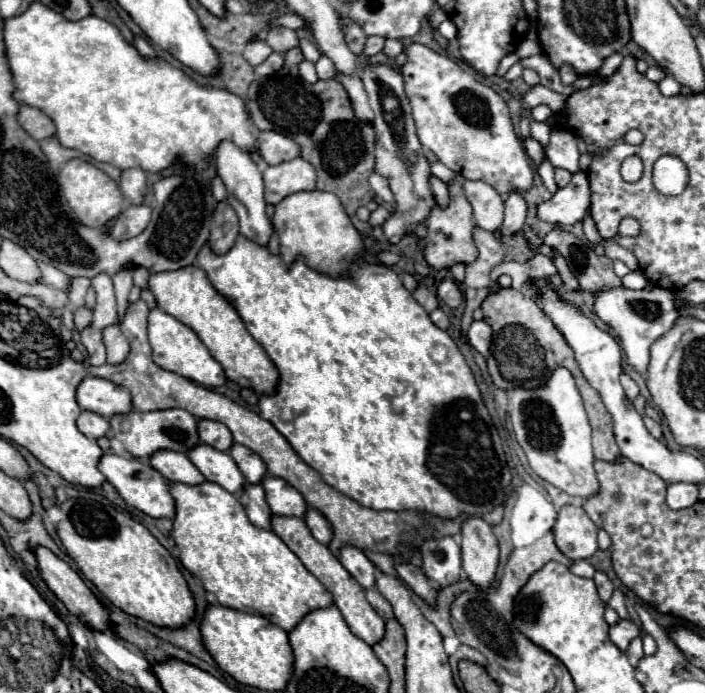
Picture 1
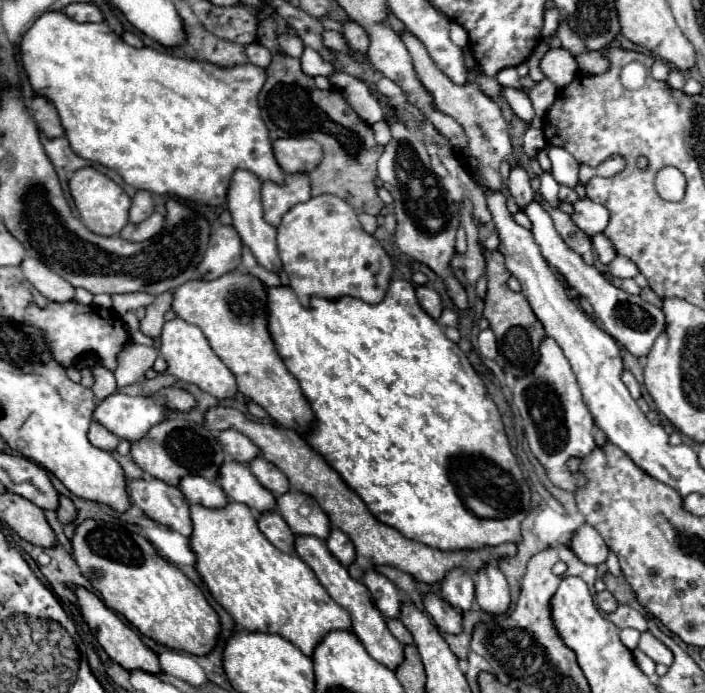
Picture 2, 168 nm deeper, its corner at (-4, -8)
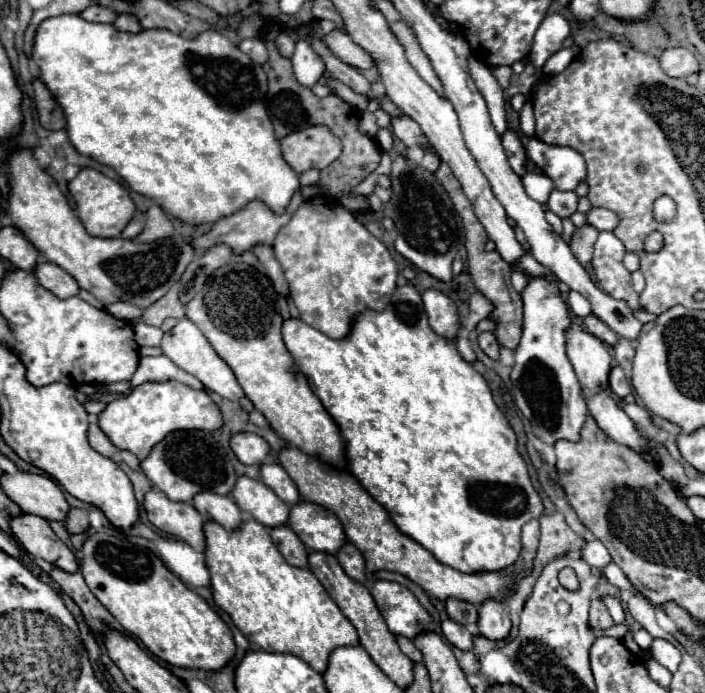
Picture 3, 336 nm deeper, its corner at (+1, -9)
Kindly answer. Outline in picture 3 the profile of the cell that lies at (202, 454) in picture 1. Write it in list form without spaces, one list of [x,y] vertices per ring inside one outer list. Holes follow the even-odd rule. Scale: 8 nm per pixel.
[[[246,475],[238,477],[232,499],[248,517],[254,517],[264,527],[288,525],[290,507],[286,507],[286,503],[258,479]]]

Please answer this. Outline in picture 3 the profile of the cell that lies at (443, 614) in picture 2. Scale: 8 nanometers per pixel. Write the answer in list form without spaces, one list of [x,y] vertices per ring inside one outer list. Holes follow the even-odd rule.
[[[444,621],[442,623],[442,631],[444,631],[444,635],[446,635],[446,639],[454,645],[454,647],[458,647],[458,649],[462,649],[462,651],[470,651],[472,649],[472,633],[464,627],[464,625],[458,625],[456,621]]]

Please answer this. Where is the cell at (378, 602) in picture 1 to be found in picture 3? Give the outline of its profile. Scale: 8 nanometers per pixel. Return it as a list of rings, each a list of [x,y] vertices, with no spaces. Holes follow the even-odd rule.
[[[396,637],[396,641],[398,641],[398,645],[400,645],[400,649],[402,649],[404,655],[408,655],[414,663],[422,663],[422,653],[416,649],[416,645],[414,645],[410,639],[406,639],[406,637]]]

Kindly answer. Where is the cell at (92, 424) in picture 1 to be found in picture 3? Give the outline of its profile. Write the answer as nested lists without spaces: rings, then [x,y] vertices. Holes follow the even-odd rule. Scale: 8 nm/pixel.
[[[96,421],[90,423],[90,429],[88,429],[88,441],[92,445],[92,449],[96,449],[100,455],[104,457],[112,457],[116,453],[116,447],[112,445],[112,441],[102,433],[102,429],[98,427]]]

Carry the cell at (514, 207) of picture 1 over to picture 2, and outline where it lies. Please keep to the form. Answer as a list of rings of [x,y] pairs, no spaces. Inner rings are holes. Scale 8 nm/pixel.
[[[519,164],[515,168],[511,168],[507,190],[509,190],[511,198],[515,200],[515,204],[519,206],[519,210],[525,210],[533,202],[533,190],[529,184],[529,176]]]

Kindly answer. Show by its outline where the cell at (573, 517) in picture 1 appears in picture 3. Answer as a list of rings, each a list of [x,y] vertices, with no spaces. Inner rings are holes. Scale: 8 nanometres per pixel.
[[[596,539],[596,541],[588,541],[588,543],[584,545],[584,549],[582,549],[582,559],[584,559],[588,565],[596,567],[596,569],[604,569],[604,567],[612,561],[608,549],[606,549],[604,543],[600,543],[598,539]]]

